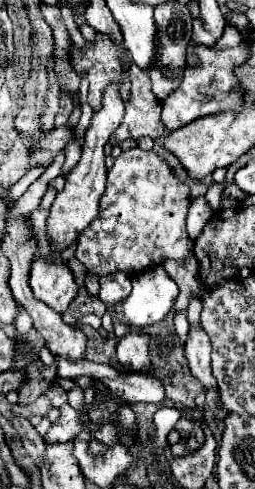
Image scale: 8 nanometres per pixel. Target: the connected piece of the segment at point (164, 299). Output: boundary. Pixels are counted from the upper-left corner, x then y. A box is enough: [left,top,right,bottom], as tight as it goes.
[113,267,179,329]

